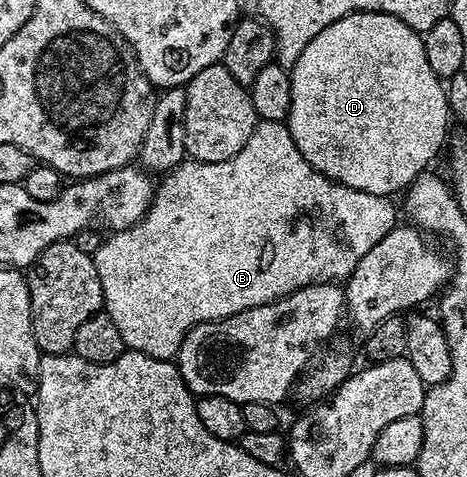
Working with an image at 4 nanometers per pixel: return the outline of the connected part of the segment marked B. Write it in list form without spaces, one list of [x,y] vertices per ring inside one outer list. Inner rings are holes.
[[[257,121],[250,140],[246,140],[238,156],[221,162],[185,160],[176,169],[167,171],[162,181],[164,183],[161,186],[159,183],[155,187],[152,203],[142,216],[142,220],[138,220],[138,224],[130,228],[117,230],[108,238],[105,237],[96,252],[92,254],[104,293],[103,313],[108,314],[110,320],[114,320],[127,349],[137,350],[155,358],[175,359],[186,332],[198,324],[217,322],[220,318],[229,318],[246,308],[275,302],[276,299],[284,298],[304,286],[313,286],[315,282],[347,279],[358,264],[358,260],[362,260],[362,256],[366,256],[366,252],[370,252],[370,248],[374,248],[374,244],[378,244],[378,240],[382,240],[382,236],[386,236],[386,232],[390,232],[398,222],[396,210],[391,206],[388,198],[374,196],[370,192],[358,192],[358,188],[346,188],[340,182],[331,182],[326,176],[318,173],[302,156],[302,152],[298,152],[298,144],[294,144],[284,122]]]

